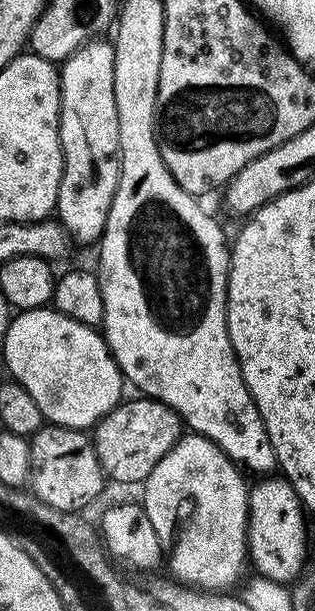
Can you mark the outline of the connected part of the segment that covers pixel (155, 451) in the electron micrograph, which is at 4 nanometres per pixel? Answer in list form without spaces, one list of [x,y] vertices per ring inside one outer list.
[[[146,396],[124,400],[93,427],[95,451],[108,479],[142,484],[164,456],[179,443],[185,433],[183,420],[163,402]]]

